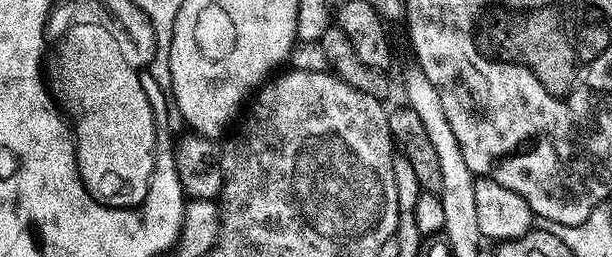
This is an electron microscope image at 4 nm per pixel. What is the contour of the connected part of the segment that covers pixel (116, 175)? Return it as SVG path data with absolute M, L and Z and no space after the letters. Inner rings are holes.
M76 26L74 32L65 36L65 43L53 56L54 61L51 64L49 61L48 64L48 84L57 103L65 109L68 116L70 111L74 149L86 182L104 197L119 197L123 203L134 203L146 190L147 172L150 170L150 145L153 144L150 111L154 108L145 100L145 95L137 84L136 72L127 68L118 44L101 28L82 29L81 26Z

